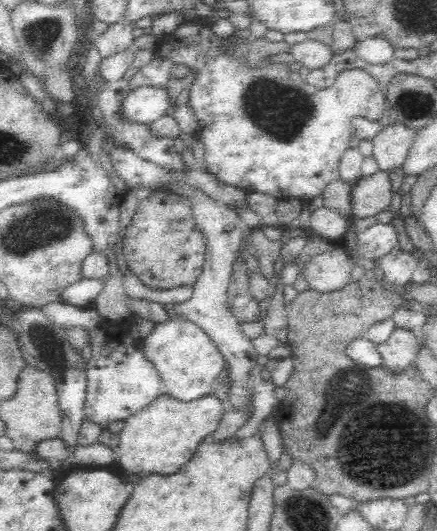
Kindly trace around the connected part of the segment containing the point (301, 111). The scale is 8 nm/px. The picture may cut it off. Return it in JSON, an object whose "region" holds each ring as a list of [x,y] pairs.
{"region":[[[208,20],[184,21],[170,34],[161,36],[152,60],[132,70],[124,81],[127,81],[130,90],[144,85],[166,87],[174,64],[186,64],[188,68],[193,68],[197,76],[189,88],[188,104],[198,120],[195,136],[201,139],[205,148],[204,170],[220,182],[242,187],[250,193],[263,192],[279,199],[294,196],[310,202],[321,194],[329,182],[340,176],[342,155],[353,145],[351,118],[366,113],[378,120],[383,113],[387,102],[378,81],[365,70],[354,68],[344,70],[332,86],[318,89],[304,82],[299,72],[290,70],[286,63],[268,64],[260,68],[250,67],[232,58],[222,50],[228,39],[214,34]]]}

